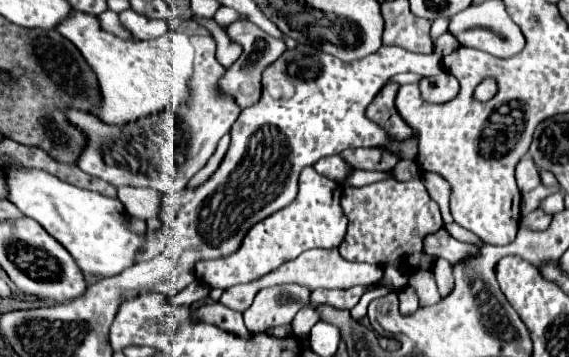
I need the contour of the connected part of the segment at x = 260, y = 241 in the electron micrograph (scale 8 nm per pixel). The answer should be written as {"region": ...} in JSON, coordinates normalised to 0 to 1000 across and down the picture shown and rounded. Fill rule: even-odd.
{"region":[[[536,468],[525,490],[525,546],[522,563],[469,608],[466,619],[445,630],[445,641],[431,664],[431,686],[402,720],[350,731],[343,742],[346,782],[364,793],[367,804],[399,810],[406,798],[438,793],[480,754],[494,737],[525,720],[536,697],[550,692],[592,692],[606,664],[610,608],[596,574],[603,546],[603,518],[561,490],[550,468]]]}

